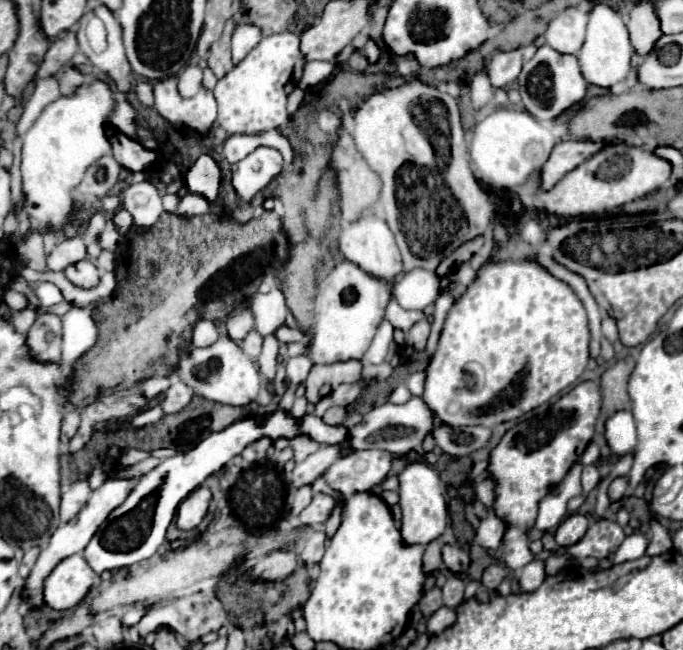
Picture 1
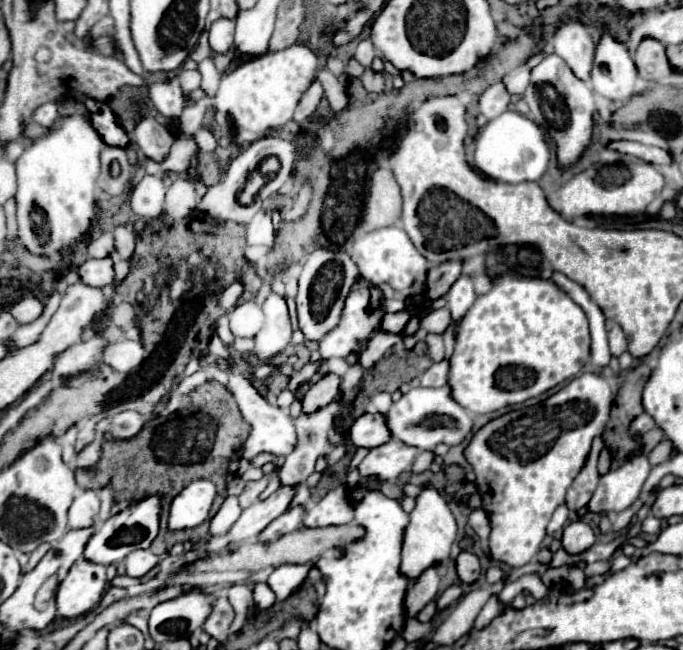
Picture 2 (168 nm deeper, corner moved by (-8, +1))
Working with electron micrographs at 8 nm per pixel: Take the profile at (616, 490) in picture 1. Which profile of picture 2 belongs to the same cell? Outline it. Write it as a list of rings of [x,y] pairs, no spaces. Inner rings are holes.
[[[647,455],[633,457],[625,461],[619,469],[609,471],[599,479],[599,487],[595,489],[587,505],[589,511],[607,513],[627,509],[637,499],[649,471],[651,465],[647,461]]]

